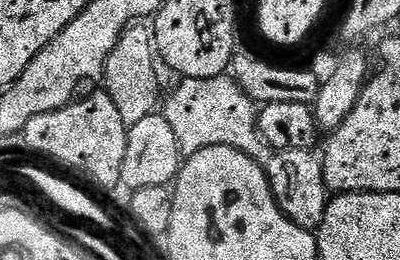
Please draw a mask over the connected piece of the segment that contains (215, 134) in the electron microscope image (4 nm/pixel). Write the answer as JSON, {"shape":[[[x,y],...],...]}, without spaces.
{"shape":[[[229,74],[207,79],[182,79],[179,84],[170,96],[165,96],[164,114],[168,125],[172,125],[172,133],[176,133],[176,141],[184,157],[200,153],[200,149],[228,145],[232,149],[240,149],[260,164],[272,161],[275,150],[258,132],[259,108]]]}

